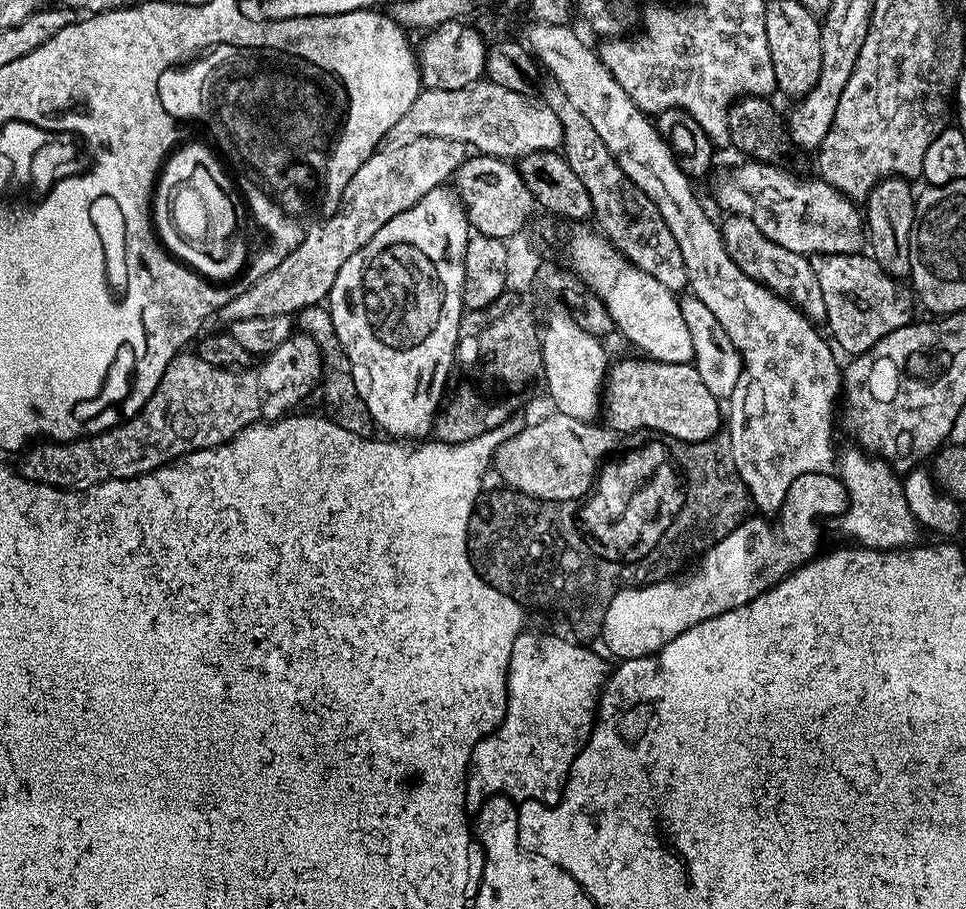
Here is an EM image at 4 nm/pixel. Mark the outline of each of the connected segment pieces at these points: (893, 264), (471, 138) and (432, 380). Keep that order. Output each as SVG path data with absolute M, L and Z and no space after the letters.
M889 176L887 180L879 180L866 201L866 232L870 237L871 255L880 263L882 270L889 276L908 278L912 274L913 245L910 243L910 225L916 218L916 196L907 179L898 176Z
M487 82L471 84L462 90L423 89L418 98L414 98L410 110L406 110L406 114L394 122L386 140L389 145L394 145L412 142L414 138L432 137L457 140L477 153L501 158L519 158L531 152L550 152L559 149L564 142L562 122L558 122L558 114L554 114L554 110L550 110L543 99L523 96L514 90L506 90L506 86Z
M451 187L435 188L430 190L430 194L426 194L426 198L422 198L414 206L410 206L410 210L402 210L402 214L390 218L390 222L386 222L386 226L382 226L382 230L378 230L378 234L374 234L374 238L370 238L370 242L366 242L366 246L362 246L362 250L358 250L358 254L350 254L350 258L346 258L346 263L342 265L342 270L338 270L338 278L334 278L334 286L328 289L326 307L332 316L334 334L342 346L346 358L352 363L354 386L358 390L362 402L366 402L369 421L375 427L377 424L384 431L381 433L387 434L389 437L412 438L408 436L426 434L428 436L433 431L436 415L446 396L444 387L448 384L448 375L451 374L452 364L454 365L454 361L457 359L456 339L461 317L466 312L464 306L464 255L469 235L468 216L464 212L464 203L460 201L460 197Z

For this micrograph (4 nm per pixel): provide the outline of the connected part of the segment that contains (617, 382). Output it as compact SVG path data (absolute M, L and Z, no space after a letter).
M651 358L636 359L640 360L620 360L617 364L615 361L614 371L607 377L606 391L602 396L602 408L606 416L608 412L607 427L613 428L617 434L640 432L643 428L649 428L652 434L684 440L687 444L713 439L719 433L716 432L719 428L721 431L721 401L710 394L695 364L675 364Z

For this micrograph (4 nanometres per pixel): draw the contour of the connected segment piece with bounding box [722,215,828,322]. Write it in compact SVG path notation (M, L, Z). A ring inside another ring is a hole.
M729 215L727 219L728 221L722 224L722 235L732 261L747 276L795 304L809 320L827 321L828 315L826 302L822 298L822 286L818 286L818 278L812 269L811 259L794 250L786 250L786 246L778 246L778 242L770 242L770 238L766 238L766 234L762 234L762 230L758 230L758 226L750 222L750 218Z

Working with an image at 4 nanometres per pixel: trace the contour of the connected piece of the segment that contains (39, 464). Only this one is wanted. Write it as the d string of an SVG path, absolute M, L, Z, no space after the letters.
M293 334L259 362L236 371L229 367L212 366L195 354L178 354L170 366L166 366L154 394L150 394L139 414L131 416L123 424L116 424L104 432L82 436L64 446L47 443L35 447L24 459L20 475L30 482L65 490L101 484L103 480L135 480L137 476L153 472L188 452L216 448L251 424L275 422L289 415L295 409L292 407L302 403L311 394L312 387L321 383L323 375L324 356L314 338L307 334Z

